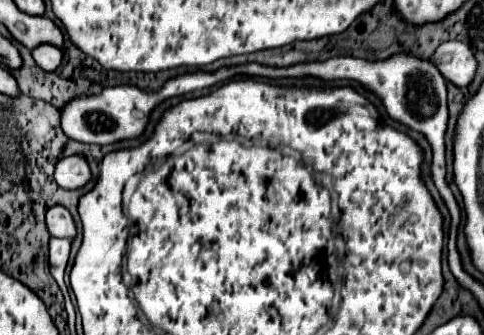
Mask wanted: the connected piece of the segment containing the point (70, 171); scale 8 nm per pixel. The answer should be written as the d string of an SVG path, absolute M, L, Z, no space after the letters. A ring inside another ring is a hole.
M81 155L65 157L55 167L55 181L65 189L81 189L93 179L91 169Z

